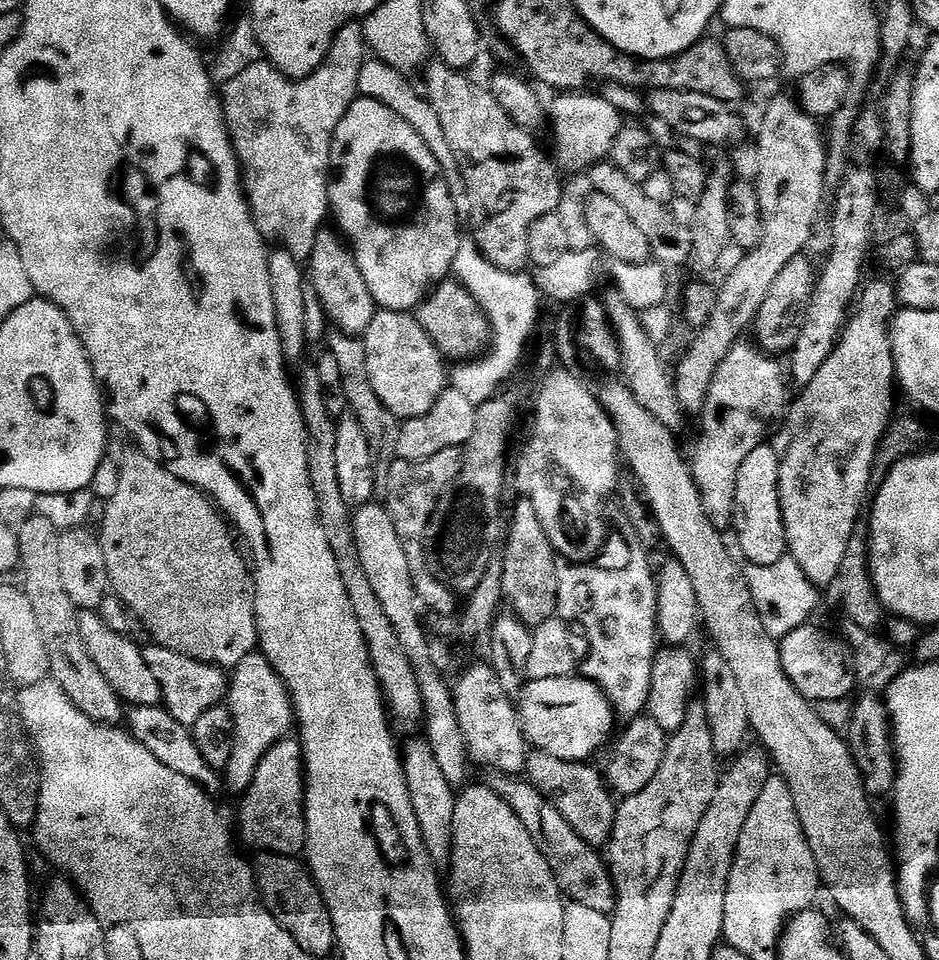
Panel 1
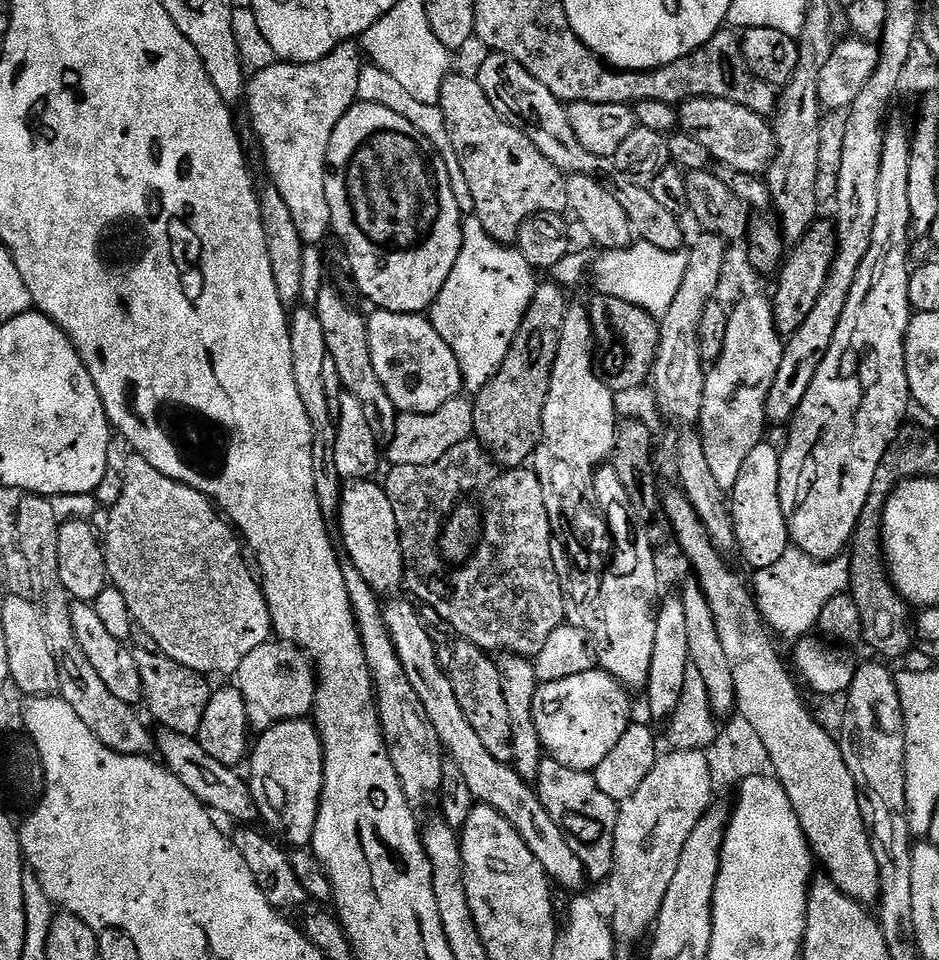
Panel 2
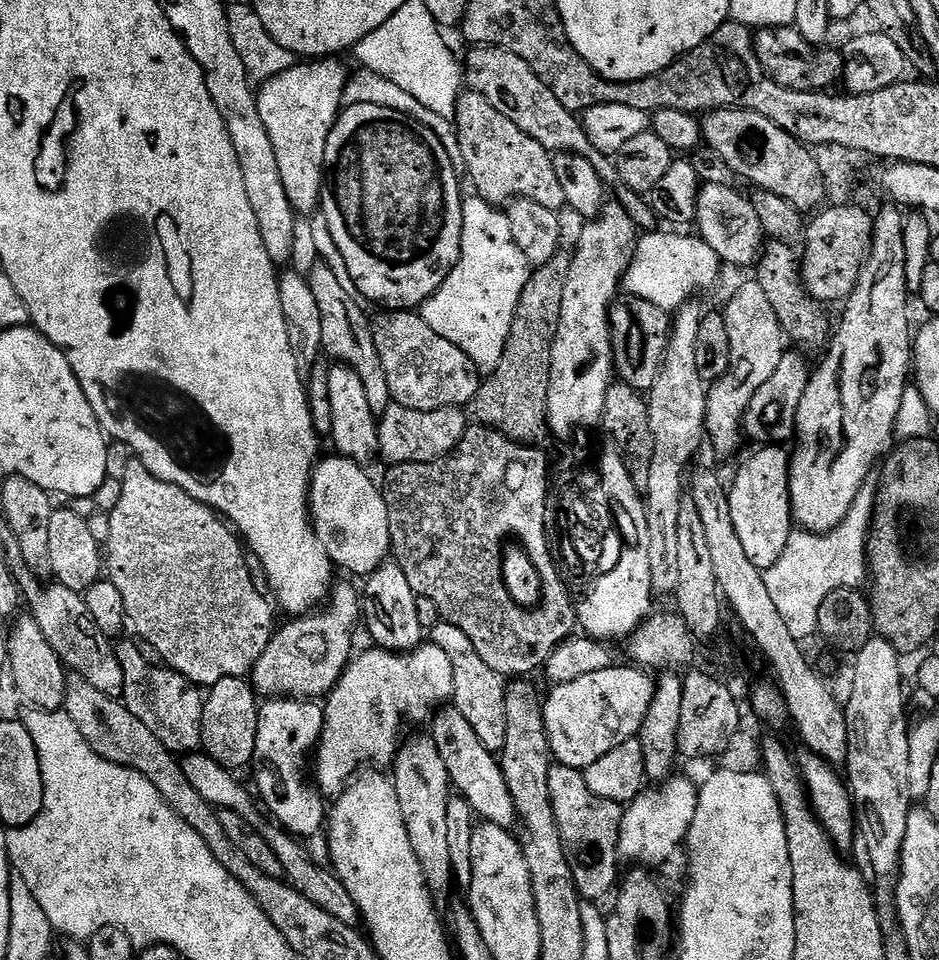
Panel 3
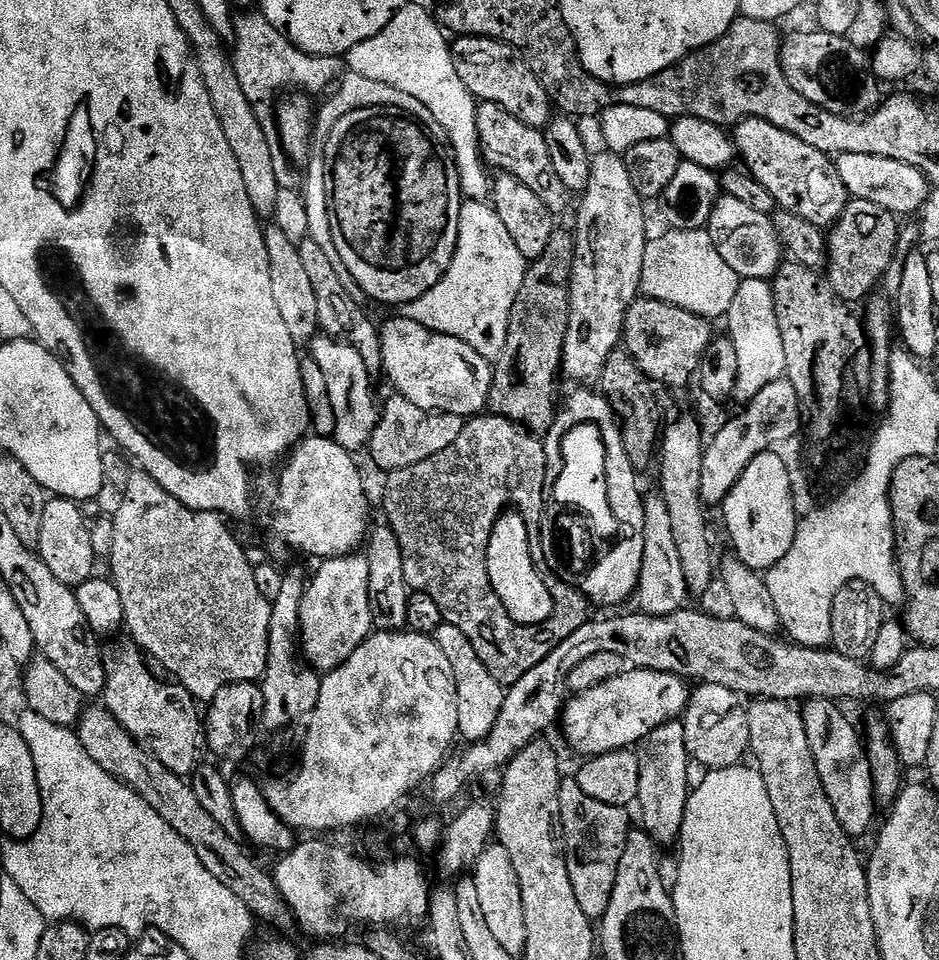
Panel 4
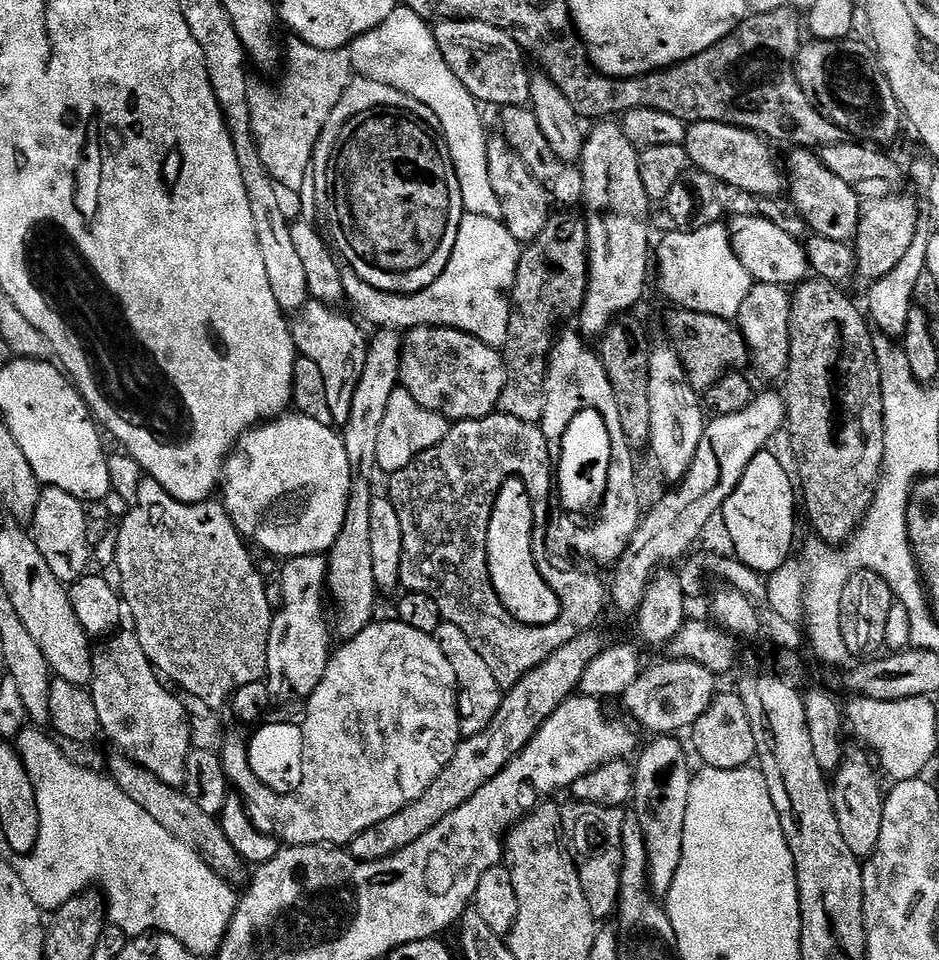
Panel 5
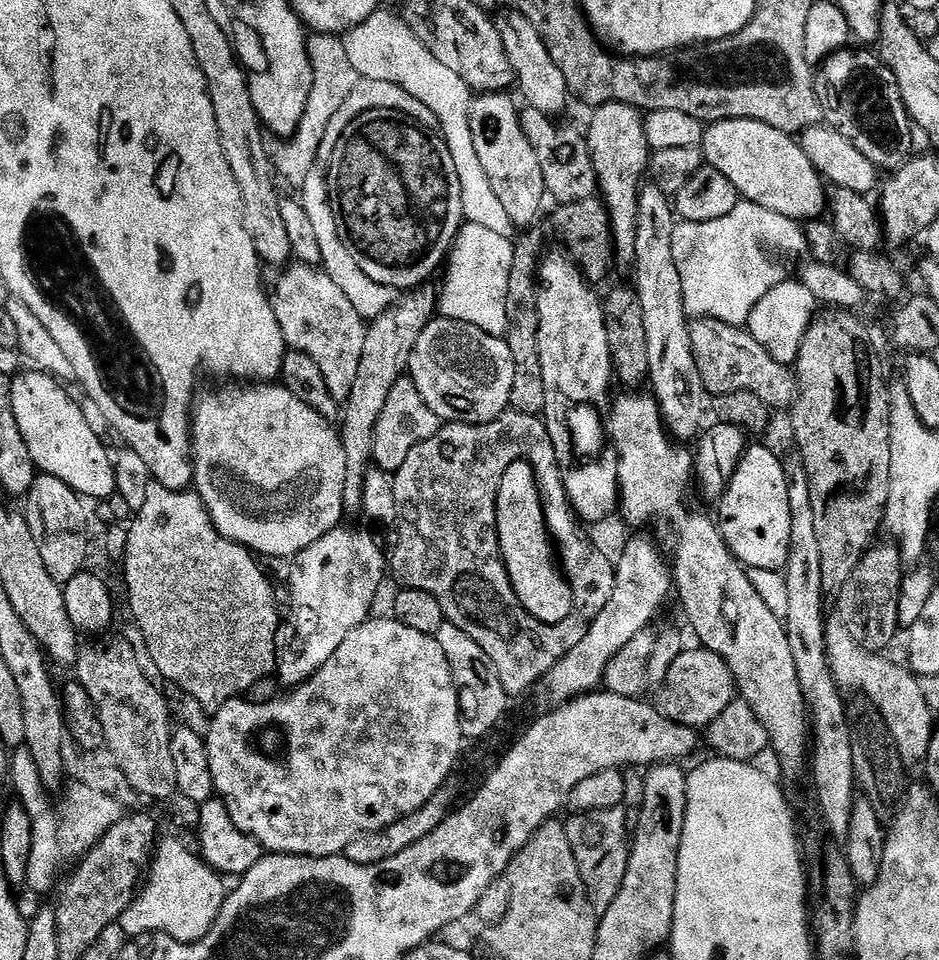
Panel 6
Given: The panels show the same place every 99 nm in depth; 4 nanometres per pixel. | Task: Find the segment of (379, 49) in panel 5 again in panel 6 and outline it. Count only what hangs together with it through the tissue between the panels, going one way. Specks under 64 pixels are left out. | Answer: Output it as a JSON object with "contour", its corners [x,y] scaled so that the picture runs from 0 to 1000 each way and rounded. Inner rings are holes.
{"contour":[[[403,10],[390,23],[373,30],[365,39],[368,54],[373,58],[374,68],[383,81],[398,85],[420,85],[420,90],[428,90],[432,98],[441,98],[449,110],[462,118],[469,128],[466,138],[473,150],[479,156],[479,165],[483,165],[483,177],[488,177],[488,194],[492,202],[492,219],[495,230],[499,233],[518,235],[518,240],[526,240],[526,244],[544,247],[547,234],[535,219],[526,198],[522,198],[522,188],[513,177],[513,169],[505,156],[505,146],[501,144],[501,110],[505,97],[483,73],[475,73],[458,52],[441,35],[425,16]]]}

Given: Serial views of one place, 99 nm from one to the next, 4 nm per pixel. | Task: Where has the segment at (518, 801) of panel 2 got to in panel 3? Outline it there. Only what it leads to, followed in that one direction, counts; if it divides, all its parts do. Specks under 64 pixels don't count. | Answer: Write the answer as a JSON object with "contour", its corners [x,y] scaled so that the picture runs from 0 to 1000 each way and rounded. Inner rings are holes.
{"contour":[[[410,585],[403,594],[398,594],[386,608],[386,650],[392,653],[395,670],[410,679],[440,679],[453,670],[454,657],[445,648],[442,631],[443,617],[437,615],[437,606],[432,606],[432,598],[428,598],[428,590],[421,585]],[[473,735],[459,747],[459,754],[458,769],[462,777],[466,777],[471,794],[475,794],[480,820],[490,824],[487,825],[489,832],[498,836],[512,855],[542,865],[548,864],[552,858],[550,841],[543,831],[543,823],[539,819],[531,791],[522,781],[518,781],[513,773],[509,773],[509,767],[502,759],[501,752],[492,748],[486,736]]]}

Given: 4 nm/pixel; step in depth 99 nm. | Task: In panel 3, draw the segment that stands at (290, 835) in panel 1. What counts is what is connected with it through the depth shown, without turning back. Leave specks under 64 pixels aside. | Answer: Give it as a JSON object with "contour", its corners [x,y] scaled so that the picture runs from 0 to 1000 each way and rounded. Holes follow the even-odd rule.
{"contour":[[[285,727],[277,733],[275,773],[266,797],[266,804],[273,807],[272,824],[284,849],[315,873],[332,871],[347,858],[346,832],[324,814],[324,799],[329,799],[330,784],[341,774],[344,759],[345,739],[335,729]]]}

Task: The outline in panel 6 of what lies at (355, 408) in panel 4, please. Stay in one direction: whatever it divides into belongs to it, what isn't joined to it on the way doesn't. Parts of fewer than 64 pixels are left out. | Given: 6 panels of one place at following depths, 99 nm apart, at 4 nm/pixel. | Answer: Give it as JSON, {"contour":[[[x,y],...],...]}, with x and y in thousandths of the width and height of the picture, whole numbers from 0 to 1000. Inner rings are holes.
{"contour":[[[311,273],[299,283],[302,284],[295,290],[294,297],[291,300],[289,297],[288,311],[304,359],[312,367],[326,368],[339,380],[339,385],[343,385],[343,394],[347,394],[351,410],[356,410],[358,417],[371,417],[373,406],[377,406],[377,393],[381,391],[381,377],[386,377],[386,359],[390,357],[392,347],[390,334],[381,327],[381,323],[377,323],[368,306],[364,306],[360,297],[351,294],[349,286],[340,278]]]}

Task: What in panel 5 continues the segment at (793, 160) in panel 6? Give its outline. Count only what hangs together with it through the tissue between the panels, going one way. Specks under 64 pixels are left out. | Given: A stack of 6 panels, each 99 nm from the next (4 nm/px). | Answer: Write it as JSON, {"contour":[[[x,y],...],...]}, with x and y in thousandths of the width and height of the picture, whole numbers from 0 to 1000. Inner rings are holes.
{"contour":[[[743,127],[733,130],[727,152],[738,176],[765,185],[776,197],[789,196],[803,206],[830,205],[836,199],[837,188],[833,175],[822,164],[819,147],[815,143],[798,138],[796,133],[783,133],[765,127]]]}

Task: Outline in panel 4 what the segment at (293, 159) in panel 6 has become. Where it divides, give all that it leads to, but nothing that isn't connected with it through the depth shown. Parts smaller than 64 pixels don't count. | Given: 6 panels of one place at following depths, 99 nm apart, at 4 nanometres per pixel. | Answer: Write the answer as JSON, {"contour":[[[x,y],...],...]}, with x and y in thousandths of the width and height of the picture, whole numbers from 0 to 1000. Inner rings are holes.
{"contour":[[[275,10],[255,14],[248,20],[247,68],[261,101],[265,103],[267,114],[274,120],[280,138],[283,140],[290,160],[292,185],[300,197],[314,198],[319,192],[319,181],[304,160],[298,150],[297,136],[294,132],[294,114],[297,100],[308,94],[323,94],[325,97],[343,96],[362,81],[366,69],[359,58],[328,57],[313,48],[298,32]]]}

